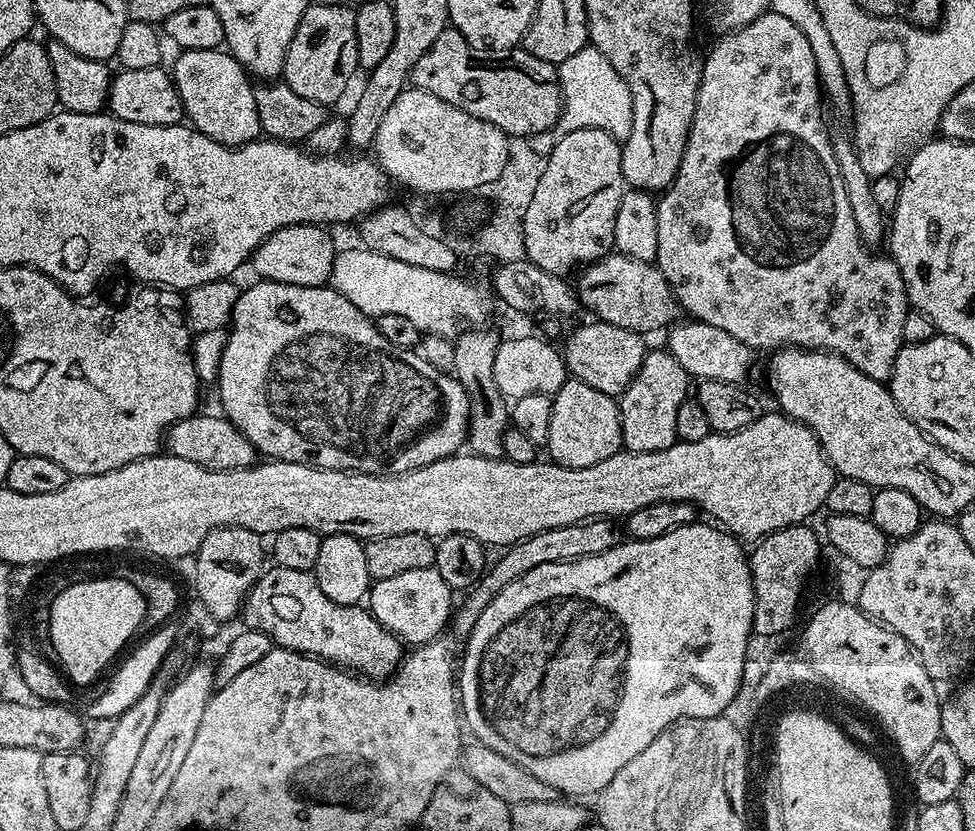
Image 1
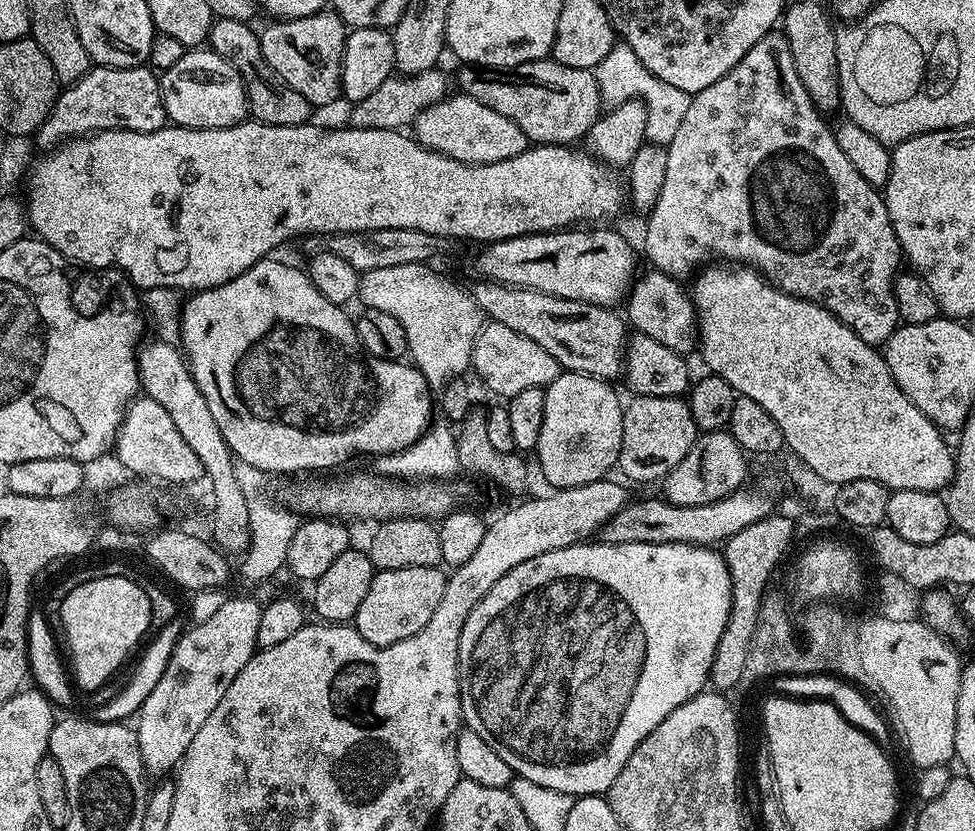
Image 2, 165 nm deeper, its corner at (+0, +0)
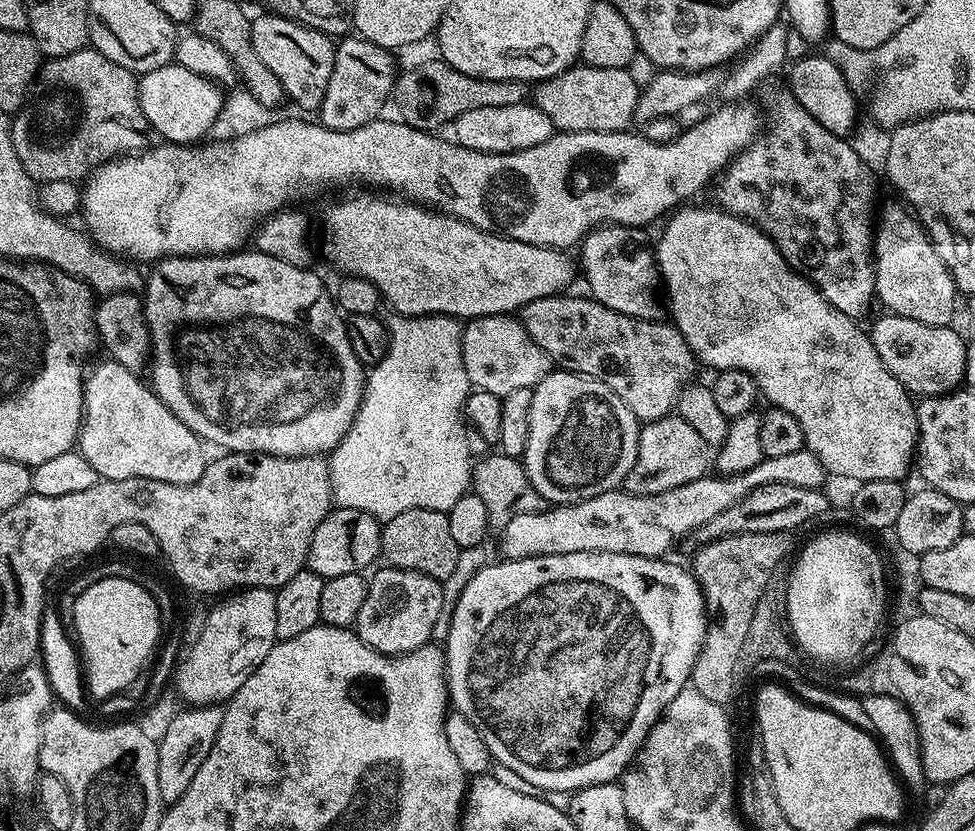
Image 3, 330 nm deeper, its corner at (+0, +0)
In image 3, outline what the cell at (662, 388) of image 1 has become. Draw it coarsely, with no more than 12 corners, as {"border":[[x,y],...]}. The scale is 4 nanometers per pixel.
{"border":[[679,414],[641,427],[622,488],[662,494],[702,478],[710,448]]}

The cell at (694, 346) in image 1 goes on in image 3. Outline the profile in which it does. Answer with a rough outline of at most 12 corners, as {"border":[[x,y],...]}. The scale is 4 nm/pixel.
{"border":[[602,224],[578,245],[591,299],[630,318],[662,316],[650,236]]}

